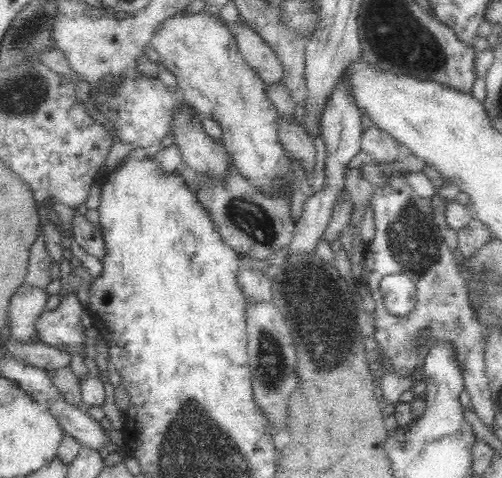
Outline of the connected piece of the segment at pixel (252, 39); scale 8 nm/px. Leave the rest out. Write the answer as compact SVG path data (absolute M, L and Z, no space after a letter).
M242 24L239 26L231 25L230 29L238 39L238 48L240 48L242 57L263 81L269 83L283 76L281 60L264 42L263 38L256 36L254 31L242 26Z

